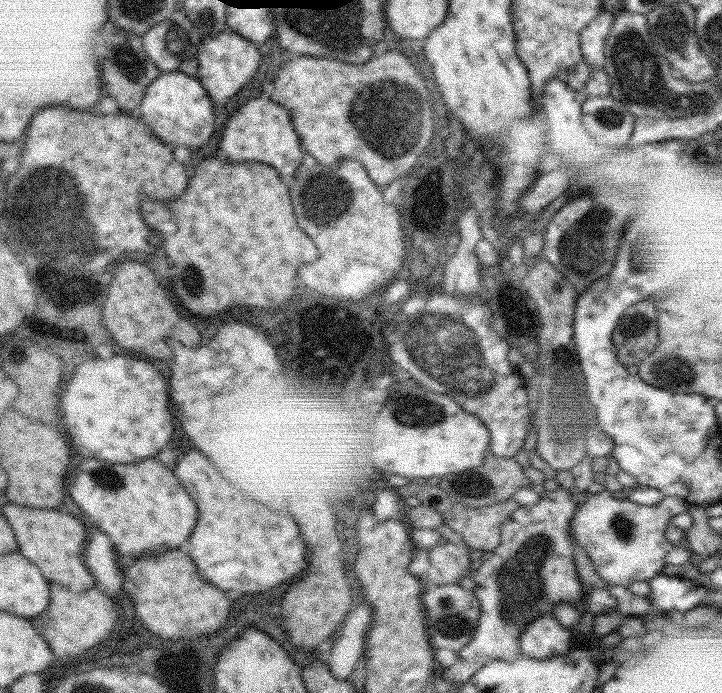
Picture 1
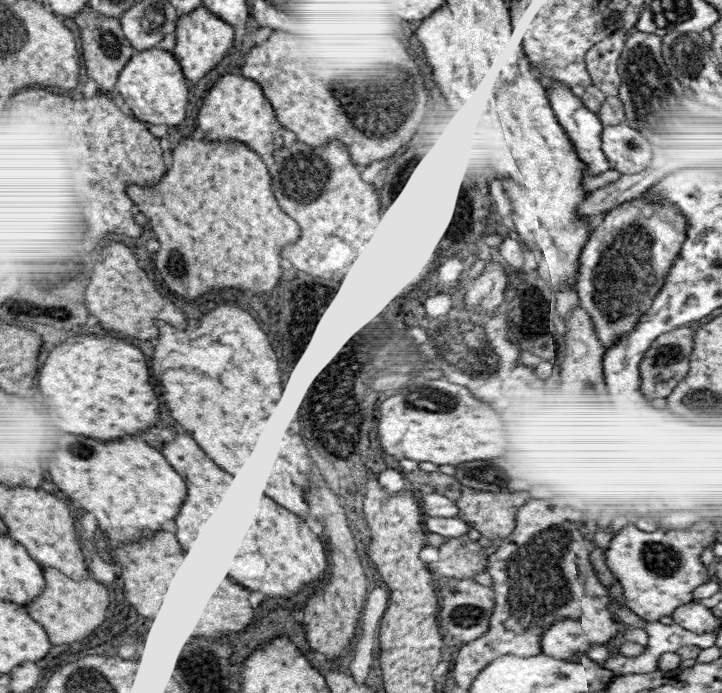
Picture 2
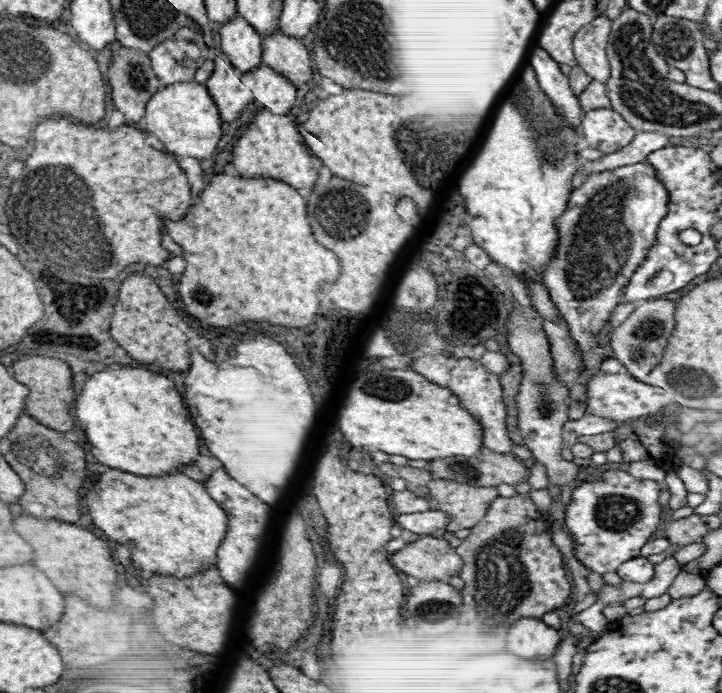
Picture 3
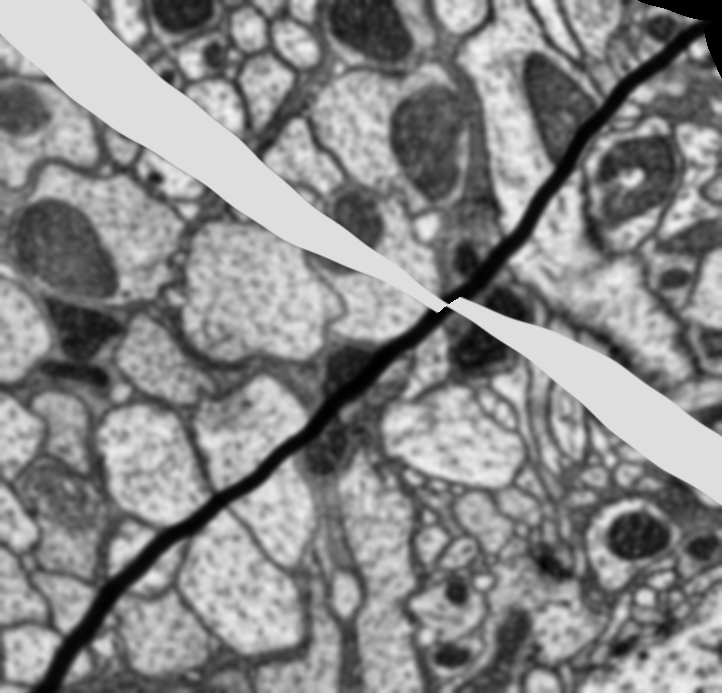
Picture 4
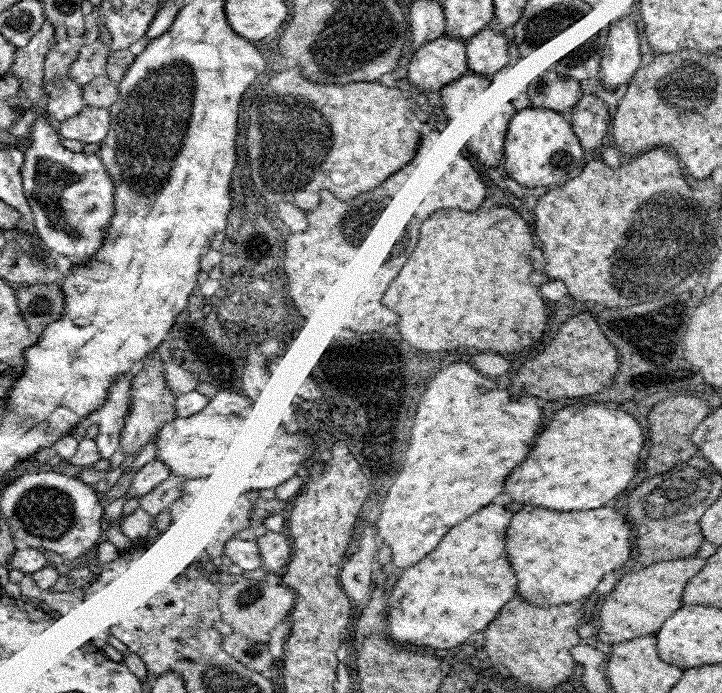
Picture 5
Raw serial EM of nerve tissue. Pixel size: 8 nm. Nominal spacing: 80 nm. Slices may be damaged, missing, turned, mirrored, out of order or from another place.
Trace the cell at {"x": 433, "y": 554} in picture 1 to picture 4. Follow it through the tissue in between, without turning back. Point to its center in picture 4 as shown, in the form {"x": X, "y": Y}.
{"x": 453, "y": 607}

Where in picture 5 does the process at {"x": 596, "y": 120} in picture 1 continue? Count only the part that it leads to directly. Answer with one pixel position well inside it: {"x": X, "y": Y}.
{"x": 91, "y": 125}

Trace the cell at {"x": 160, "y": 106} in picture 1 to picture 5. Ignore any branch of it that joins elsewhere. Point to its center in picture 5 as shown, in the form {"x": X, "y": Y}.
{"x": 539, "y": 148}

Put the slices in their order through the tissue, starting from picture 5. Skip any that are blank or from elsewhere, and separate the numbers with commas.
5, 4, 3, 2, 1

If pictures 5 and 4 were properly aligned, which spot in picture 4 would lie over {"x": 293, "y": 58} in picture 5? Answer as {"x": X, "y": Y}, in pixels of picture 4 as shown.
{"x": 431, "y": 55}

